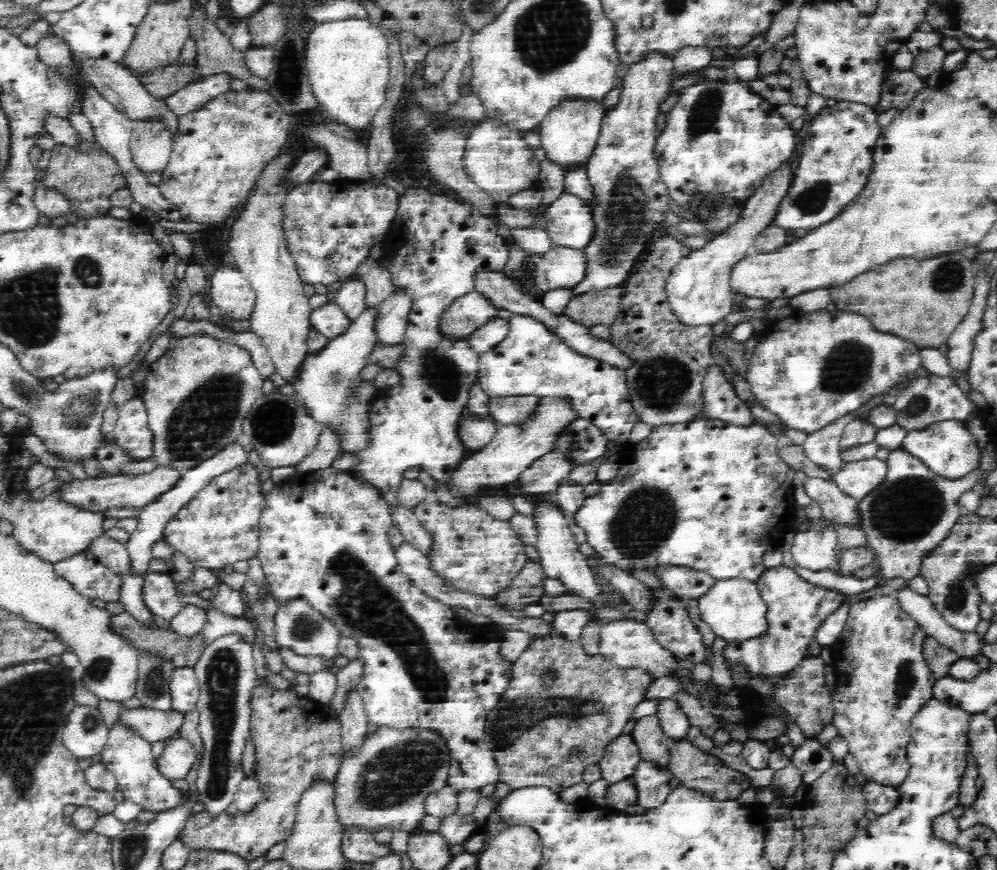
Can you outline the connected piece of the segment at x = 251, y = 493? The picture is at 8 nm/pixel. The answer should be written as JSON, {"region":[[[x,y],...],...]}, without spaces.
{"region":[[[244,462],[244,465],[213,478],[172,520],[168,520],[162,532],[166,544],[194,564],[190,579],[175,582],[178,592],[197,594],[206,588],[211,589],[220,583],[216,570],[230,570],[236,562],[257,556],[259,518],[264,499],[260,489],[260,472],[251,463]]]}

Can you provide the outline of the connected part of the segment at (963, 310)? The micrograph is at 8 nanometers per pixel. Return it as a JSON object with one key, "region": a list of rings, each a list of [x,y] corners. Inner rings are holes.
{"region":[[[958,252],[918,262],[900,258],[856,276],[844,286],[829,289],[831,303],[842,312],[858,312],[872,320],[876,330],[914,342],[921,350],[938,349],[954,333],[969,312],[974,296],[976,271],[970,259]]]}

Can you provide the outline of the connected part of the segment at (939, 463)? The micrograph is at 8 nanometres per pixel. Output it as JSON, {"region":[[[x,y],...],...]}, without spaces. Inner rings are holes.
{"region":[[[956,420],[932,422],[922,430],[907,431],[900,449],[920,459],[928,469],[944,479],[962,478],[976,470],[981,456],[976,437],[968,430],[965,422]]]}

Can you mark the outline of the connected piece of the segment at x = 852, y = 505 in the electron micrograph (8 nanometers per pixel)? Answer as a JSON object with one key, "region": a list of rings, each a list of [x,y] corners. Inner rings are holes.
{"region":[[[806,476],[804,488],[811,500],[818,502],[823,518],[836,524],[853,524],[858,526],[858,501],[840,491],[834,480],[824,480],[817,476]]]}

